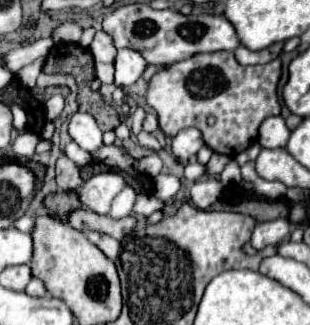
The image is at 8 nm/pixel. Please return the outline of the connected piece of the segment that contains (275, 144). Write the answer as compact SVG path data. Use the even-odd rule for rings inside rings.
M269 116L259 126L259 144L263 148L283 148L289 140L289 128L281 116Z

